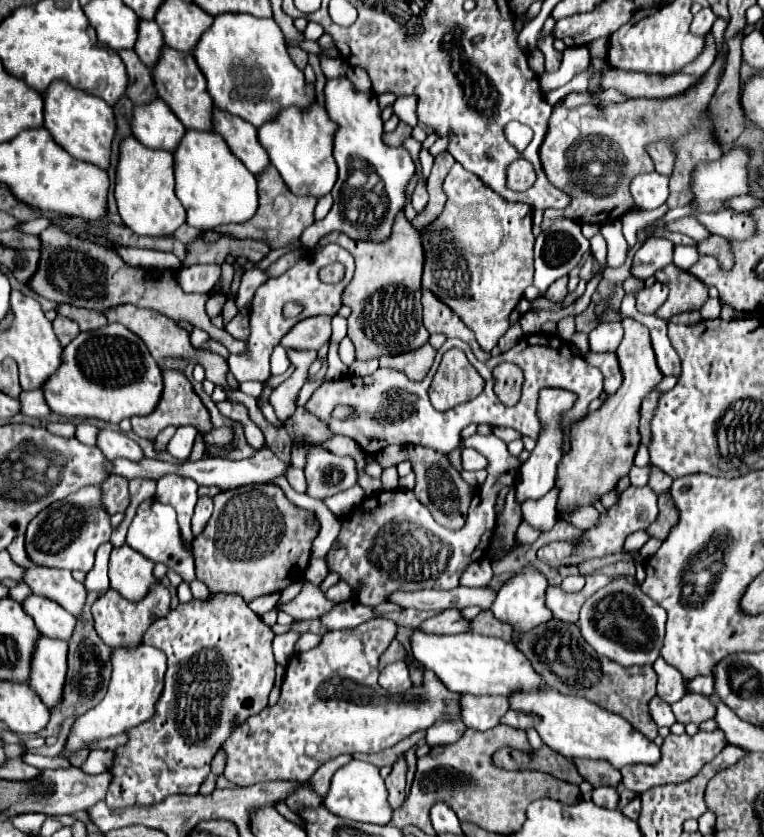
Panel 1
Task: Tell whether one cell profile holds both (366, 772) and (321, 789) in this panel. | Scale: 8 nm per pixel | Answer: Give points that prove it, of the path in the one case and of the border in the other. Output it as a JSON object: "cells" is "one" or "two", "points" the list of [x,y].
{"cells":"two","points":[[323,798],[329,791],[329,784],[334,773],[353,759]]}

